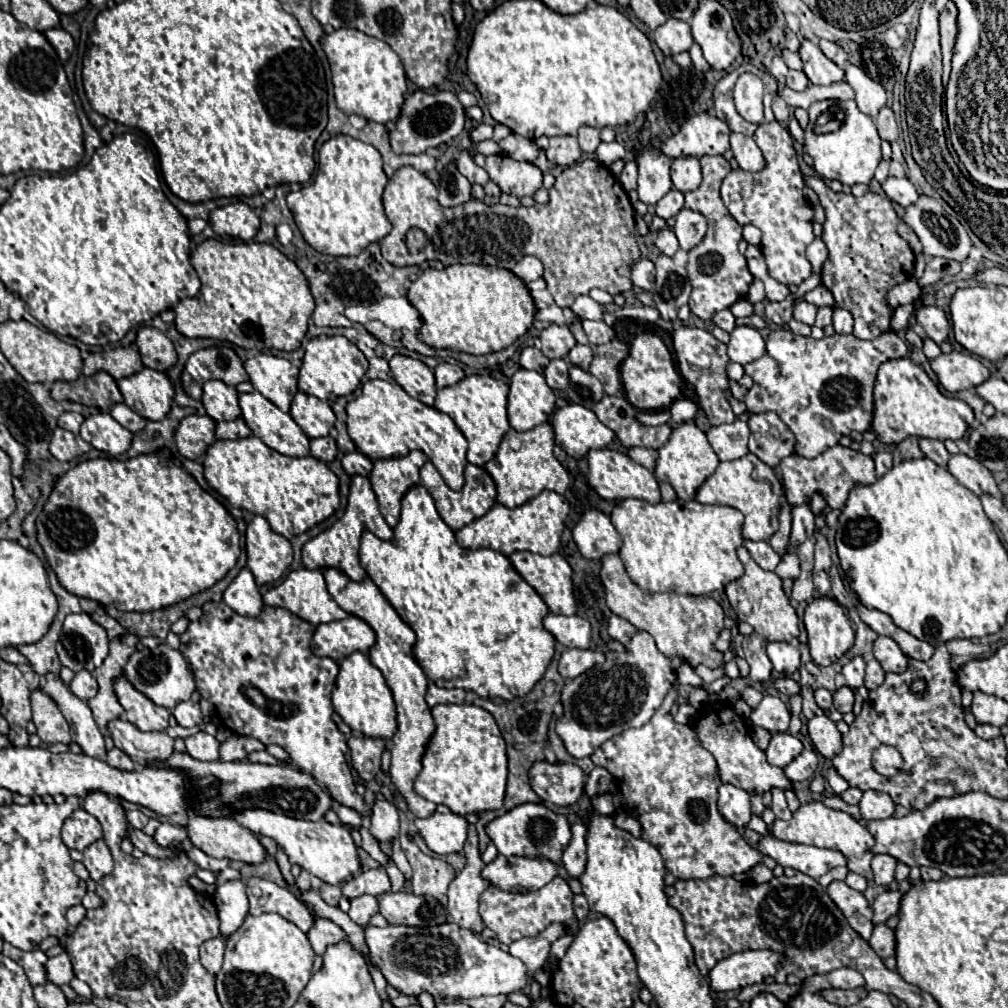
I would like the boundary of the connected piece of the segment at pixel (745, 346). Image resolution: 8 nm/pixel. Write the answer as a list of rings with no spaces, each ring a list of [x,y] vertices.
[[[737,326],[731,332],[731,340],[727,344],[731,362],[737,362],[741,366],[759,360],[765,354],[765,340],[759,334],[759,330],[751,326]]]

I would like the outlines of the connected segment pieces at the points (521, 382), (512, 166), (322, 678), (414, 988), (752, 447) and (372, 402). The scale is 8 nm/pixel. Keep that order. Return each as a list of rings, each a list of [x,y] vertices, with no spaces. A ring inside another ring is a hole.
[[[519,368],[509,384],[509,424],[517,432],[527,432],[549,422],[555,410],[555,394],[547,388],[543,374]]]
[[[497,154],[487,156],[485,170],[505,194],[517,198],[533,196],[541,188],[541,170],[531,162],[517,162],[505,154]]]
[[[207,602],[203,604],[203,616],[197,622],[191,622],[189,628],[179,636],[179,650],[191,662],[191,672],[197,682],[199,694],[211,702],[223,722],[241,736],[253,736],[263,744],[279,744],[285,748],[289,758],[297,768],[303,768],[311,774],[319,784],[325,784],[329,794],[341,802],[357,810],[361,816],[369,814],[363,798],[355,792],[353,776],[349,774],[349,766],[345,760],[345,752],[349,750],[345,744],[345,736],[339,732],[333,722],[333,704],[331,692],[335,688],[335,680],[339,674],[339,664],[331,658],[319,658],[311,652],[311,638],[315,626],[301,620],[293,612],[285,608],[265,606],[257,618],[245,618],[233,612],[225,602]],[[277,702],[277,712],[271,710],[271,704]]]
[[[451,922],[435,928],[367,926],[365,940],[373,962],[379,966],[385,980],[401,994],[419,996],[427,990],[435,996],[435,1002],[439,1002],[443,994],[453,998],[497,996],[525,990],[529,984],[527,968],[519,958],[503,952],[499,946],[483,942],[473,932]]]
[[[773,412],[749,416],[749,452],[753,452],[767,466],[775,468],[785,456],[793,454],[795,436]]]
[[[367,380],[361,396],[347,404],[347,432],[357,450],[371,460],[387,460],[407,456],[411,450],[421,450],[443,476],[445,484],[459,492],[465,486],[463,470],[467,466],[467,440],[455,422],[423,402],[411,398],[397,382]]]

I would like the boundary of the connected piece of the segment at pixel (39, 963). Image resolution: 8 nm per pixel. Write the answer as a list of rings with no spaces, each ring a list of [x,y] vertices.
[[[5,944],[3,954],[9,956],[11,960],[15,960],[25,970],[25,974],[27,974],[27,978],[29,978],[29,982],[33,986],[47,982],[47,978],[45,978],[46,962],[43,952],[39,952],[38,950],[24,952],[23,950],[19,950],[19,948],[15,948],[15,946],[11,946],[11,944]]]

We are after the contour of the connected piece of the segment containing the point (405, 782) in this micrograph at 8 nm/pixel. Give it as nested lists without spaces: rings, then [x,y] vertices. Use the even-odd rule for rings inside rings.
[[[325,568],[323,576],[325,576],[327,590],[333,596],[333,600],[345,612],[365,620],[377,636],[375,646],[369,650],[369,658],[381,670],[381,674],[385,676],[385,682],[391,688],[395,704],[397,704],[397,734],[387,742],[387,748],[391,752],[389,776],[391,776],[391,782],[395,784],[395,788],[405,798],[405,802],[409,806],[409,812],[415,818],[429,818],[437,810],[437,806],[433,802],[417,796],[415,790],[413,790],[413,782],[421,772],[421,760],[423,760],[425,748],[435,734],[435,720],[431,716],[431,708],[425,702],[429,680],[427,680],[421,664],[413,656],[415,632],[399,618],[395,608],[389,604],[389,600],[381,594],[381,590],[373,584],[371,578],[365,578],[363,582],[351,582],[337,568]]]

